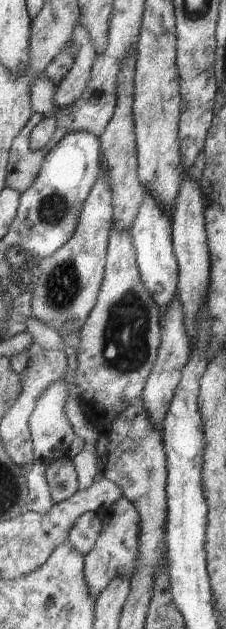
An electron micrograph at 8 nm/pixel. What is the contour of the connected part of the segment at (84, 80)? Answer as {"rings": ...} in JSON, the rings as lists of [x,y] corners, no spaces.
{"rings":[[[81,23],[75,27],[72,43],[79,47],[75,66],[63,79],[63,82],[57,85],[55,93],[56,103],[62,108],[70,107],[76,103],[77,99],[83,97],[88,82],[91,81],[95,58],[97,57],[97,49],[94,47],[91,35]]]}

